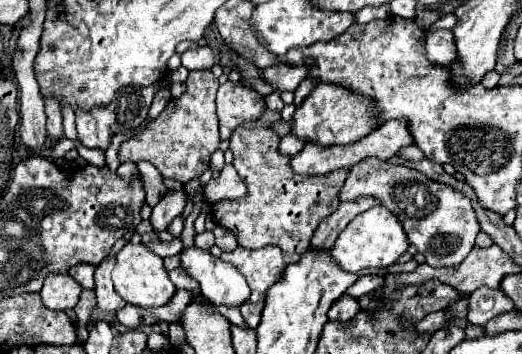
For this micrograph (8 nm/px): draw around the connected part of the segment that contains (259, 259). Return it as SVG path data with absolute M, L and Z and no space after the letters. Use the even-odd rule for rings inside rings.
M238 246L232 252L222 252L220 258L226 260L226 262L230 262L230 264L234 264L244 274L244 278L246 278L250 290L252 290L250 298L240 306L240 312L242 312L242 316L244 316L244 320L246 320L246 324L250 328L256 328L258 322L260 322L260 314L264 310L264 300L266 300L268 288L274 286L274 282L278 282L284 276L284 270L286 270L288 264L300 260L298 254L284 254L278 246L264 246L264 248L258 248L258 250L248 250L248 248Z

